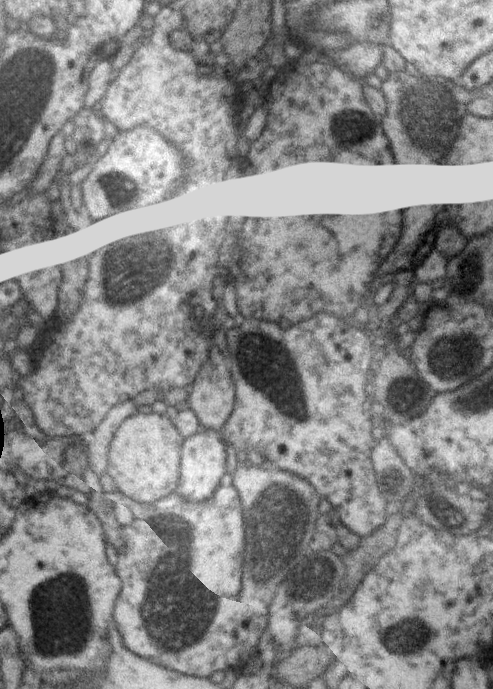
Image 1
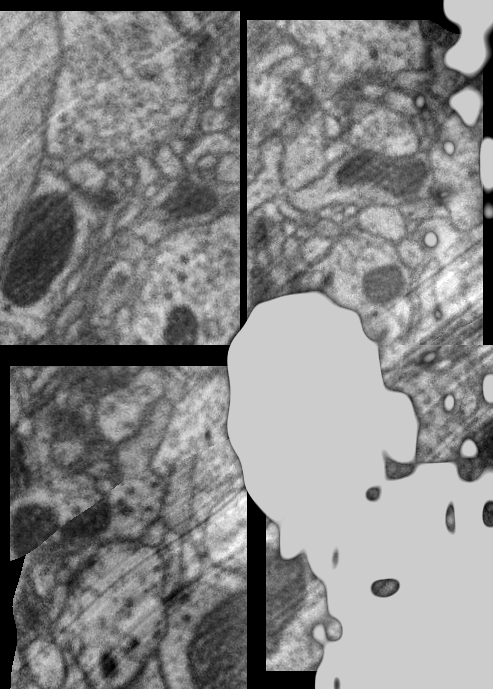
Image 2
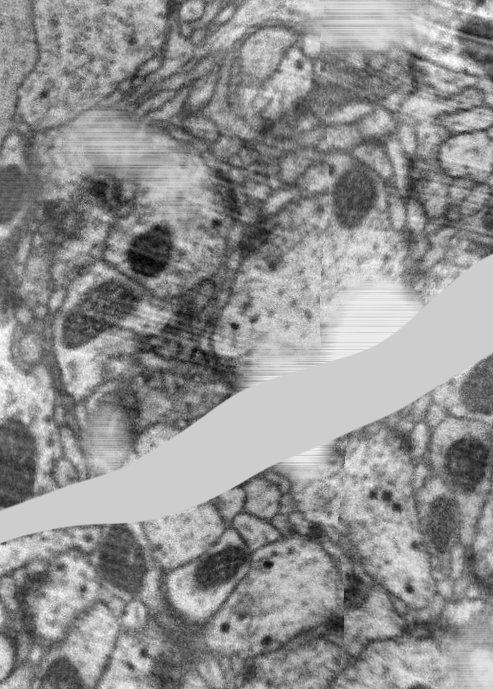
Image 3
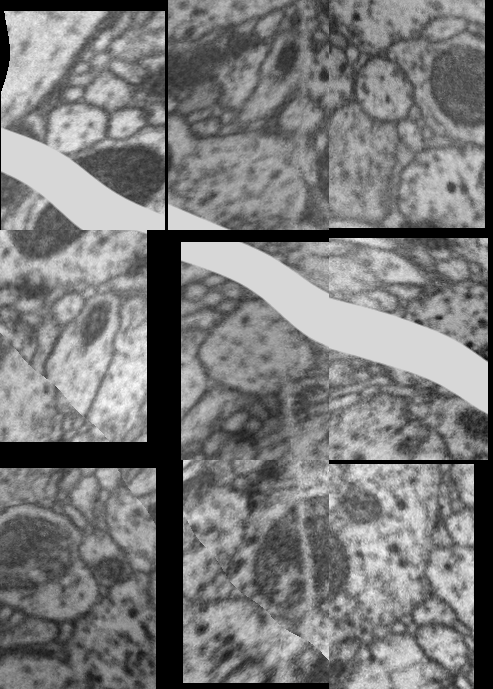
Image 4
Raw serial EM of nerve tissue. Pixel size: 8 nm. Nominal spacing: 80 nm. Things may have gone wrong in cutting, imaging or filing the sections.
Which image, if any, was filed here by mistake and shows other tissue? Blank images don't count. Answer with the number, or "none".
4

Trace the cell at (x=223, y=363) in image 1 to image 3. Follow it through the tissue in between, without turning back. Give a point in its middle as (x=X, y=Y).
(x=264, y=499)

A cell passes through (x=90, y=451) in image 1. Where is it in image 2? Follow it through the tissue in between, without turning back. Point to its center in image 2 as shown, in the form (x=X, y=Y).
(x=203, y=503)

